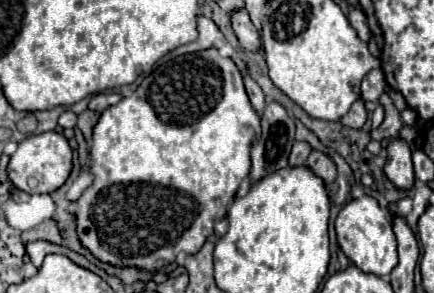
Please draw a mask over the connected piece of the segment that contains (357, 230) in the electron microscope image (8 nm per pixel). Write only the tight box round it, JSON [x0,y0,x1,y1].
[336,196,398,276]

